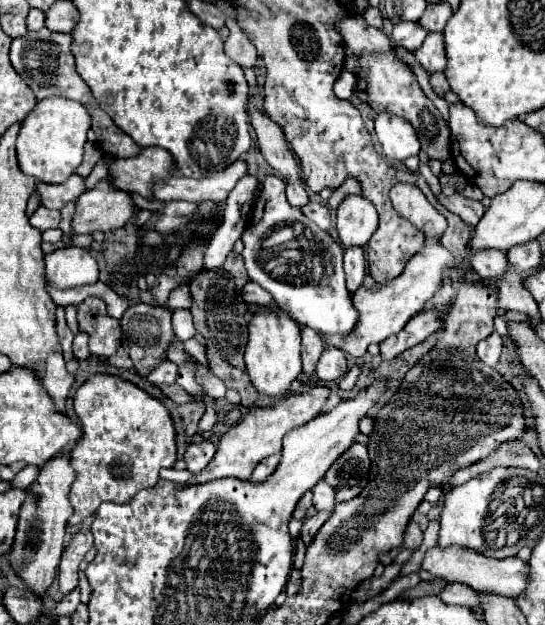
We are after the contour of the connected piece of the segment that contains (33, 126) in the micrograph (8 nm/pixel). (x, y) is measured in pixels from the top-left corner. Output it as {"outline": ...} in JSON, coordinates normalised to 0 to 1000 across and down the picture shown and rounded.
{"outline":[[[90,154],[83,160],[72,160],[68,170],[39,195],[31,214],[35,269],[46,278],[68,285],[72,291],[86,294],[119,291],[152,256],[160,208],[163,208],[163,182],[156,179],[156,173],[149,173],[149,166],[112,154]]]}

